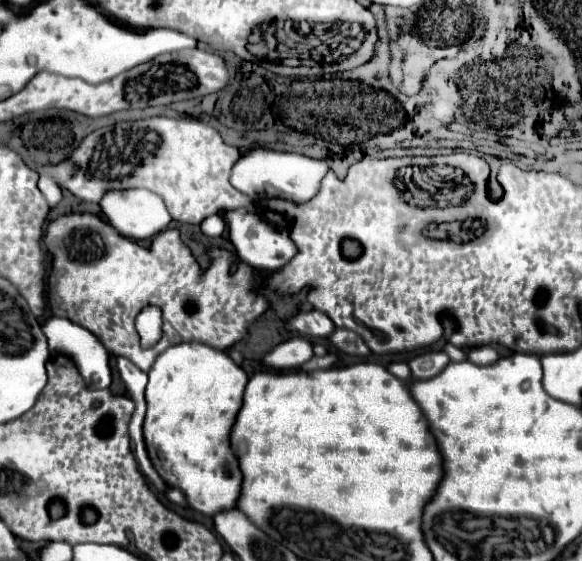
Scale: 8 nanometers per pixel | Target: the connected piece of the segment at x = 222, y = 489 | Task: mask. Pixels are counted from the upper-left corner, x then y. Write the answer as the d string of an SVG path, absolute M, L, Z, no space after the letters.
M183 343L169 347L155 359L149 371L149 383L145 389L147 415L143 423L149 459L169 487L179 487L187 495L187 505L191 509L209 517L219 511L233 509L241 491L243 475L239 471L237 457L229 447L229 431L241 407L245 385L247 373L225 351L215 351L203 343Z

